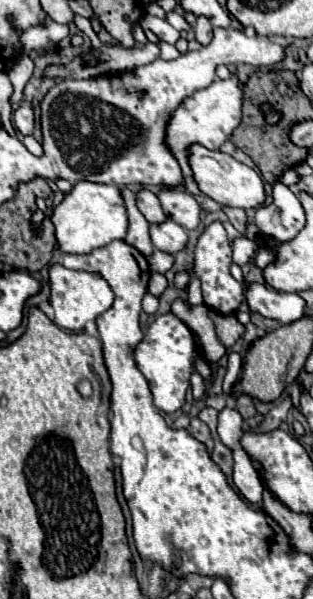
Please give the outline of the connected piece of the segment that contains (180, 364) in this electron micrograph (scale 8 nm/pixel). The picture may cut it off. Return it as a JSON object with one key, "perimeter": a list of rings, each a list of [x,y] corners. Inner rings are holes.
{"perimeter":[[[172,313],[156,317],[156,321],[148,327],[148,331],[145,331],[142,343],[136,347],[136,365],[148,379],[148,385],[154,397],[154,405],[166,413],[174,413],[184,405],[184,395],[186,395],[188,381],[194,369],[202,373],[204,379],[210,377],[210,367],[198,351],[196,337]]]}

